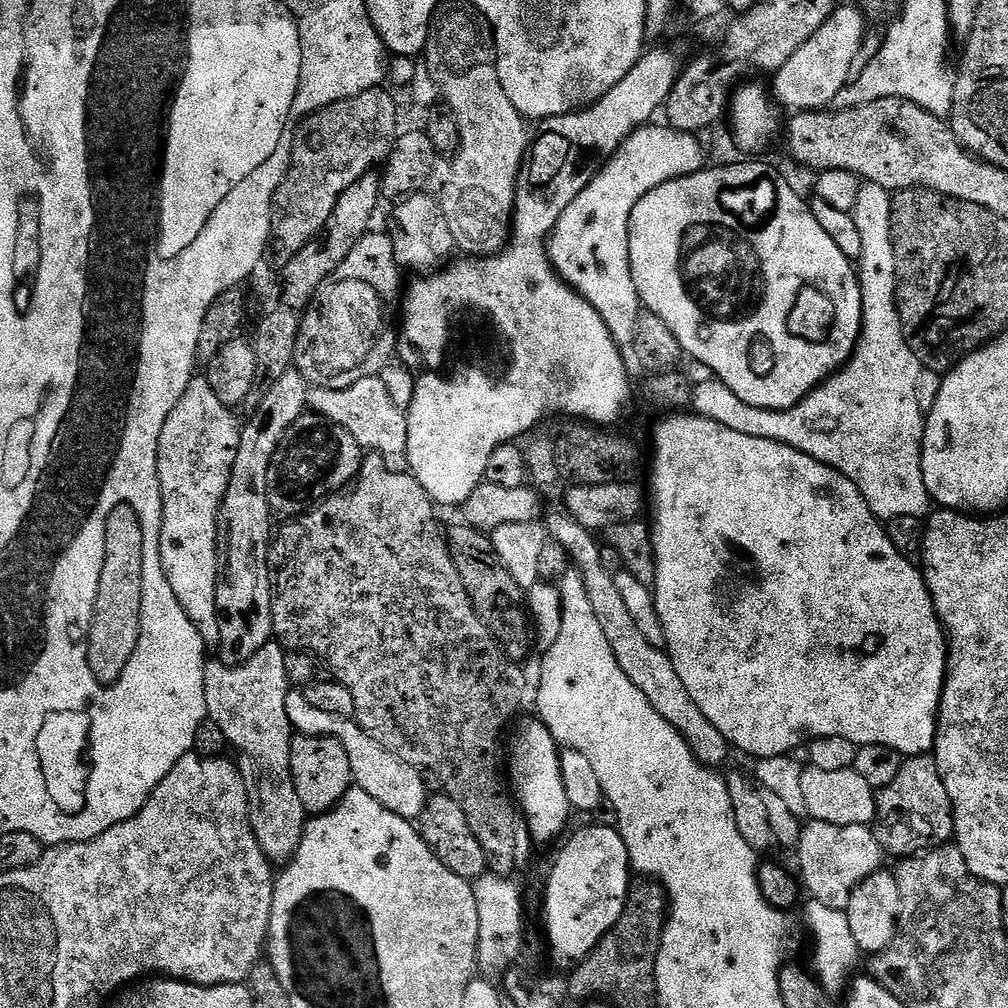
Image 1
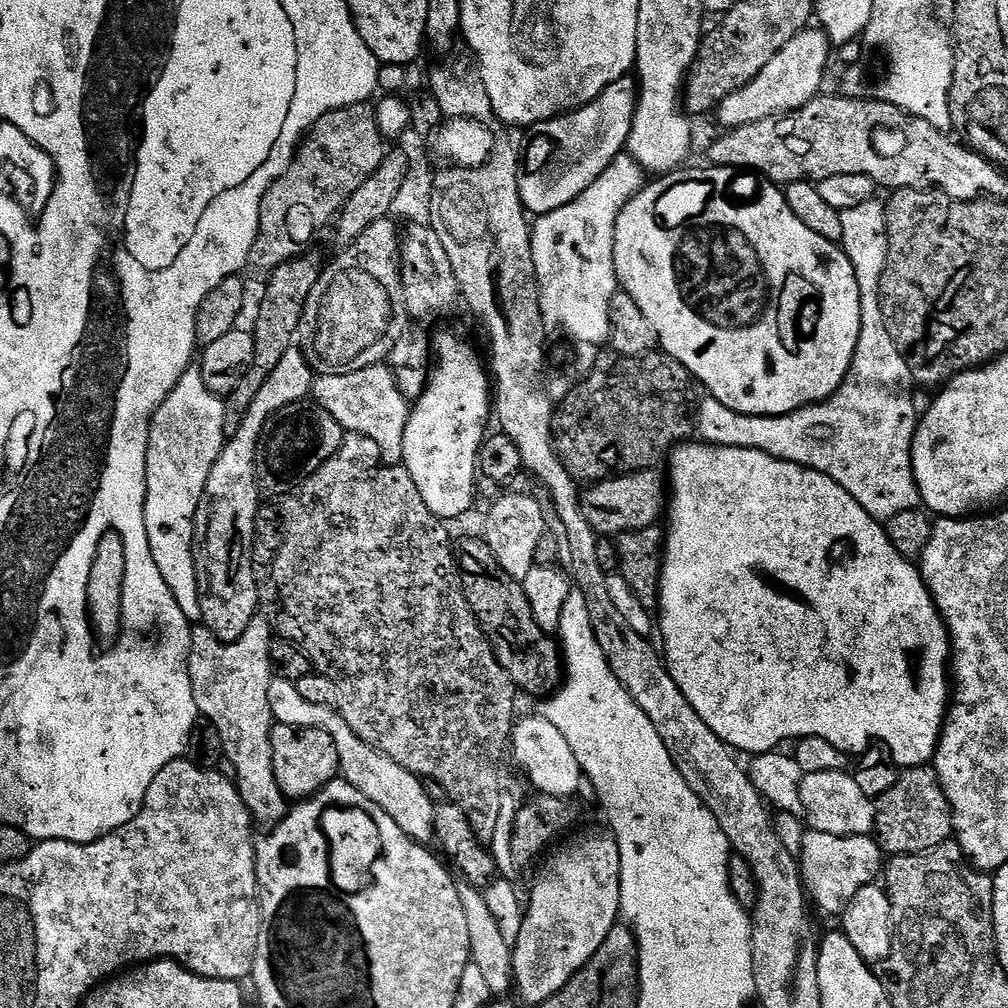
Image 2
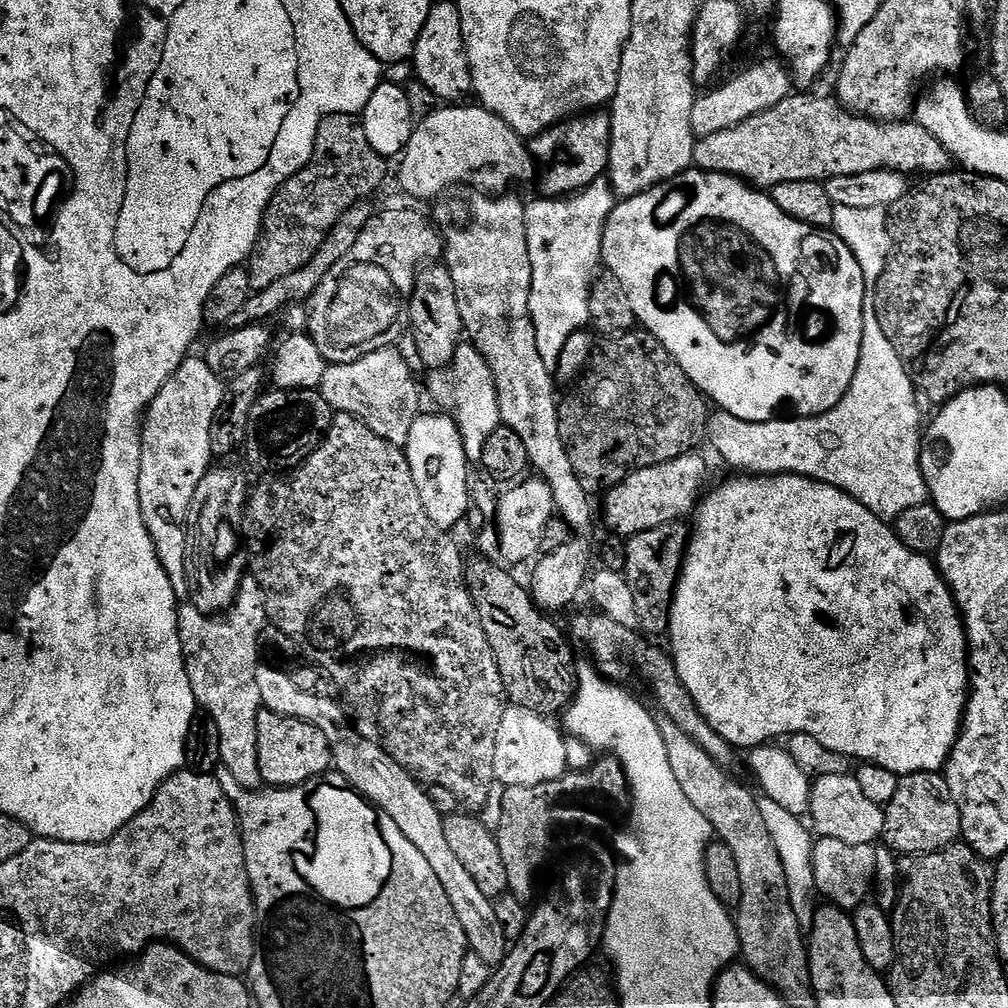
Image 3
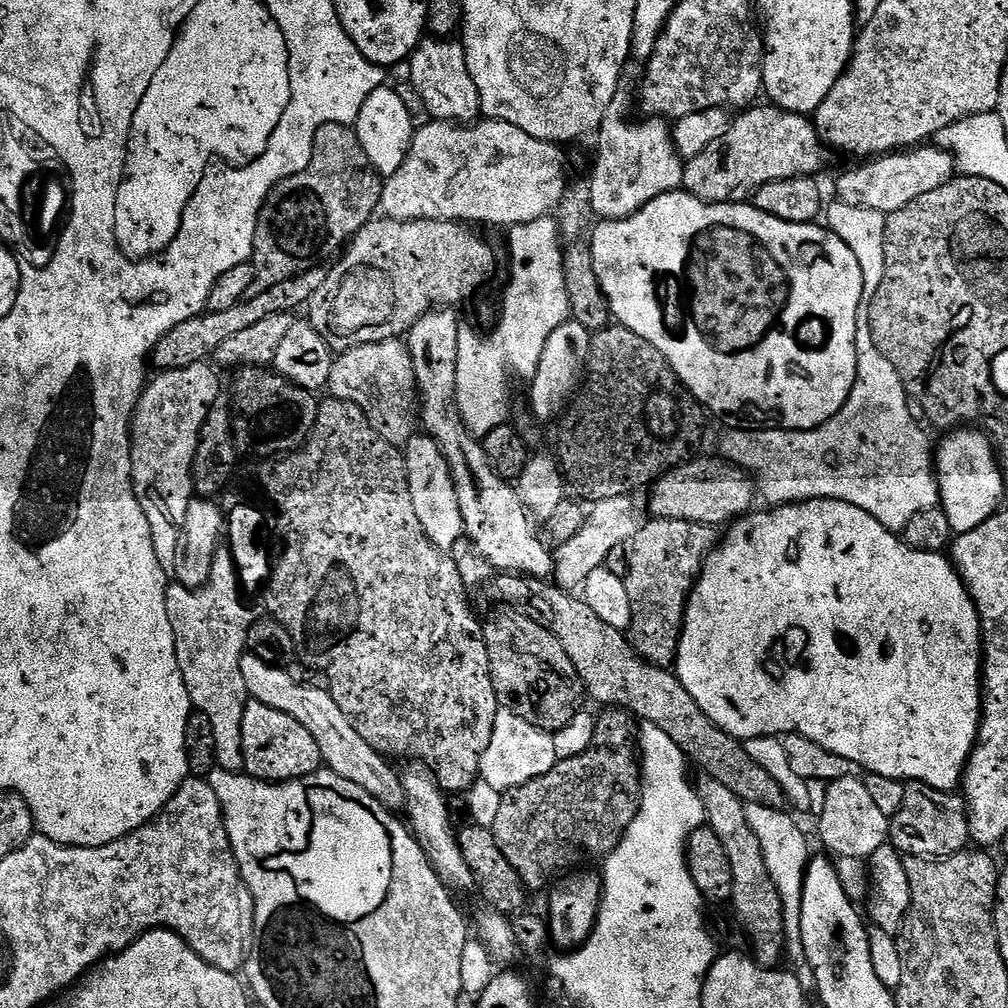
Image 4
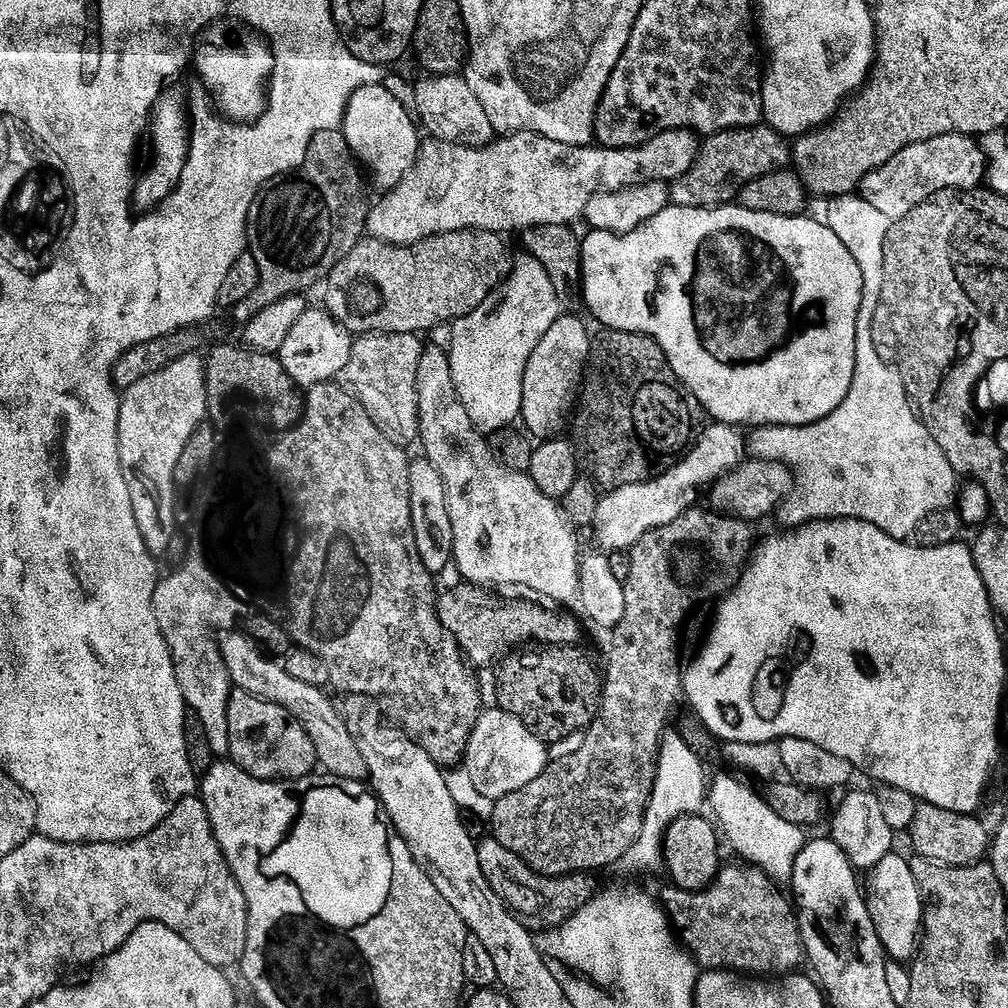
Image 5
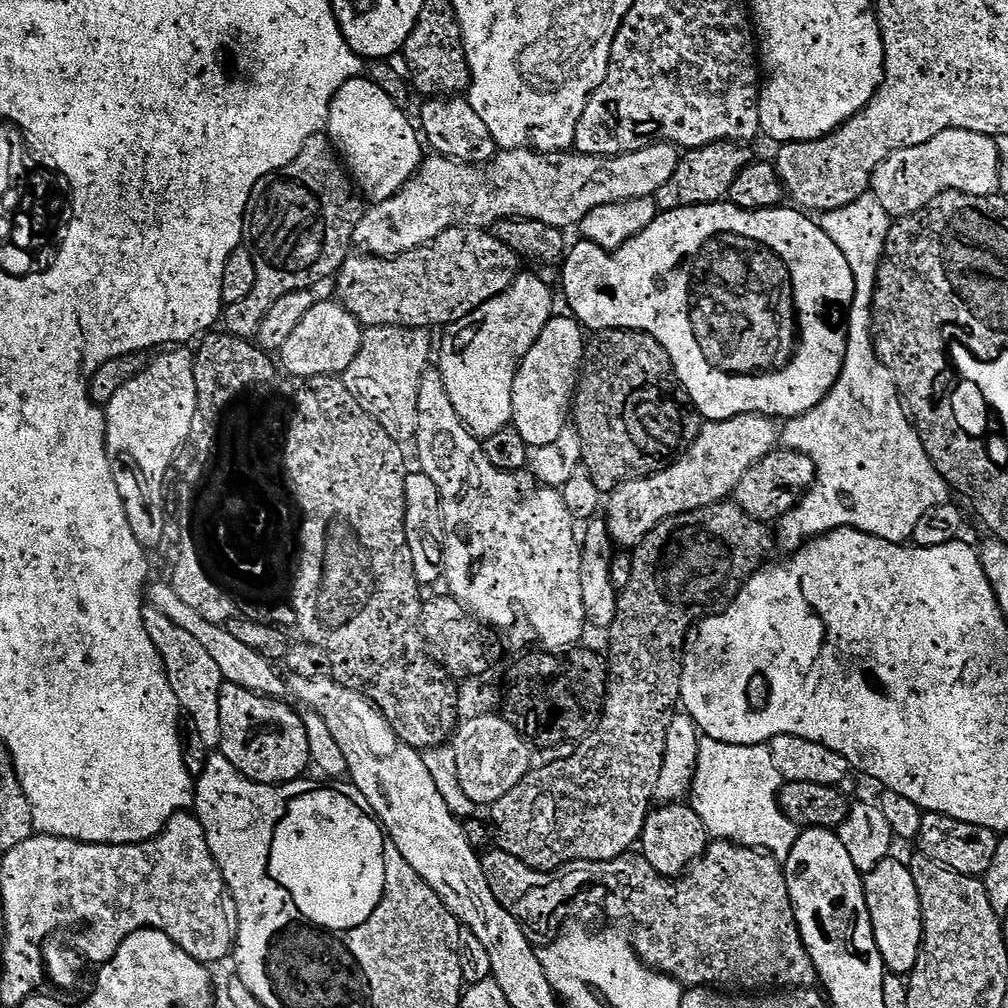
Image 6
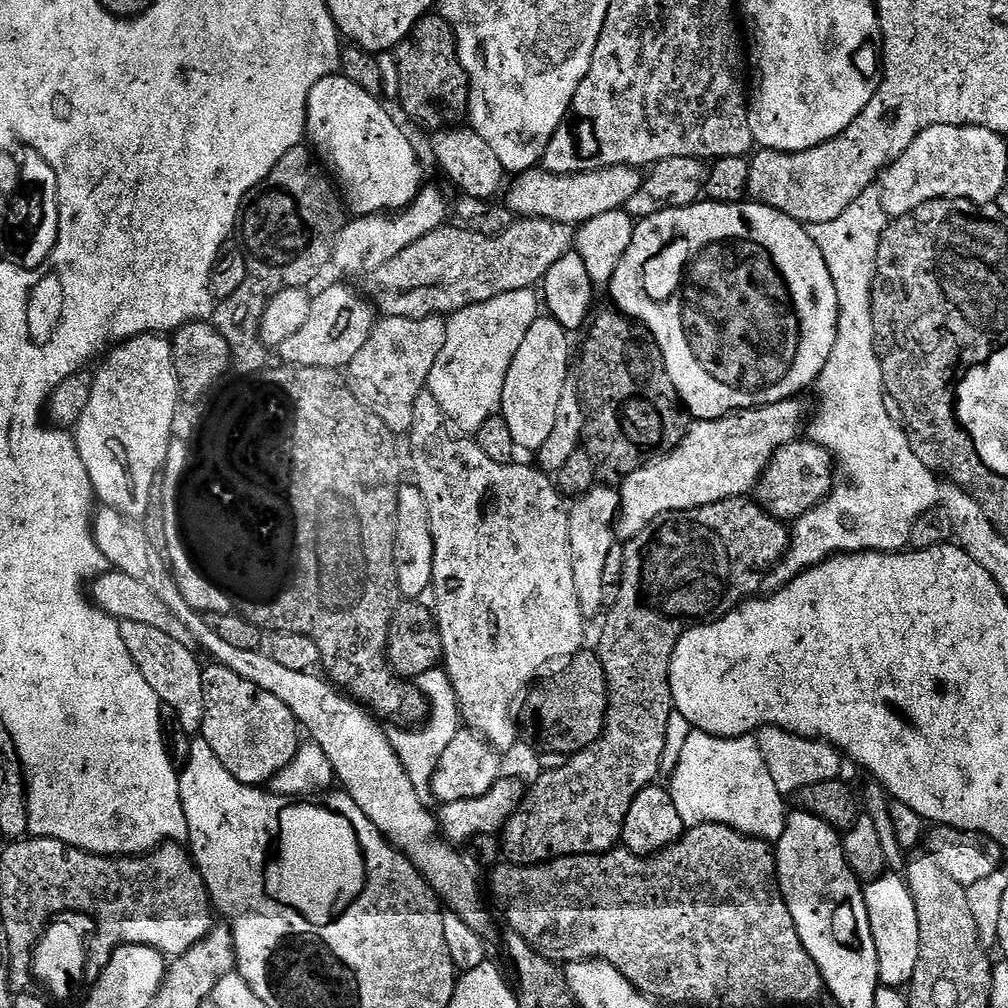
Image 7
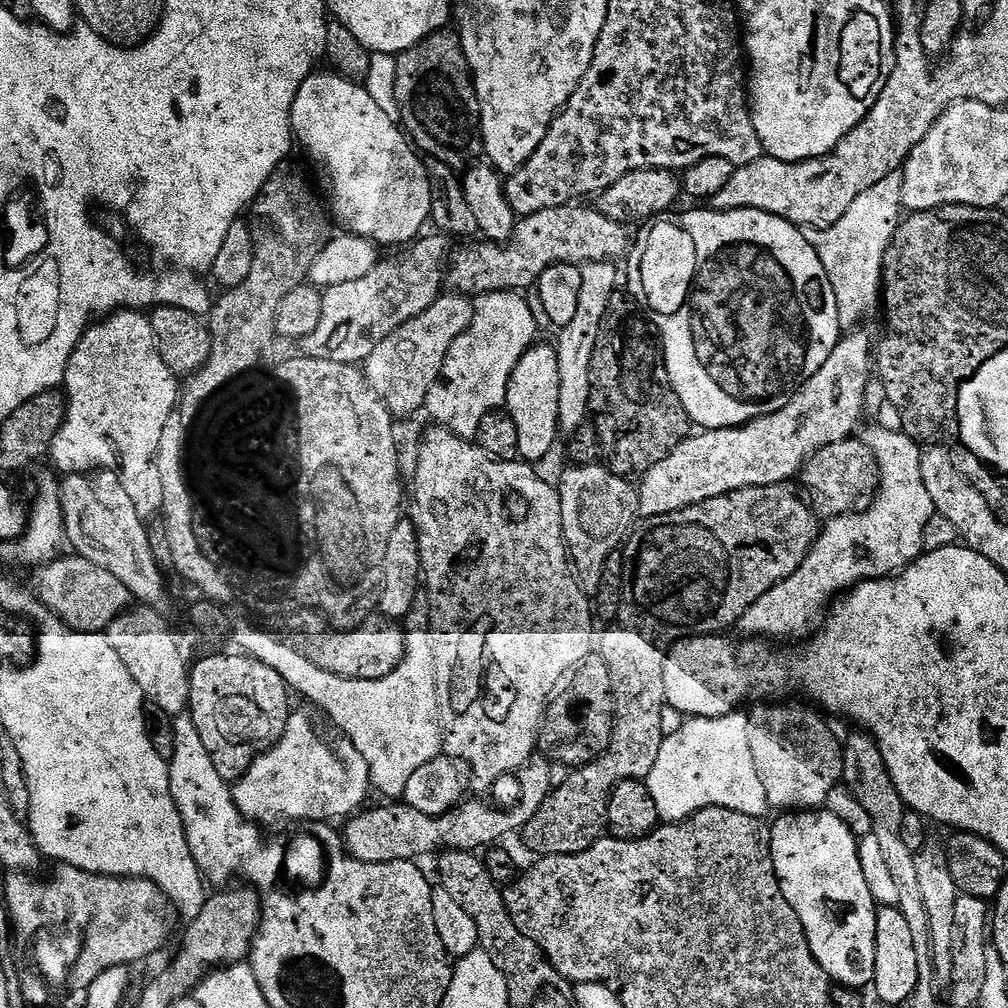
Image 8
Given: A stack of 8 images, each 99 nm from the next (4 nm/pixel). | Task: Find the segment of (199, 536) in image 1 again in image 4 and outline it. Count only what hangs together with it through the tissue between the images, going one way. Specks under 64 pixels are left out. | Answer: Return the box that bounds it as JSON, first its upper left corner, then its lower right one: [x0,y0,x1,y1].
[132,362,222,574]

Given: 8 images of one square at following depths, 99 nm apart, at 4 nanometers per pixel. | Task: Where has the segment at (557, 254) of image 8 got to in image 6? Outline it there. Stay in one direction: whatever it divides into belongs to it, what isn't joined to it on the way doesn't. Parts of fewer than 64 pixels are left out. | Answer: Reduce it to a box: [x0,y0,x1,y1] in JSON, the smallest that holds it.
[334,226,522,326]

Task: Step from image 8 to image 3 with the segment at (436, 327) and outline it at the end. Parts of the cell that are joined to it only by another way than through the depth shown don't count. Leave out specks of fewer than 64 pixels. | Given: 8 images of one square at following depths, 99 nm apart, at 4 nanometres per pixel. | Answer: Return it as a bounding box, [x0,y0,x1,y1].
[319,347,422,448]

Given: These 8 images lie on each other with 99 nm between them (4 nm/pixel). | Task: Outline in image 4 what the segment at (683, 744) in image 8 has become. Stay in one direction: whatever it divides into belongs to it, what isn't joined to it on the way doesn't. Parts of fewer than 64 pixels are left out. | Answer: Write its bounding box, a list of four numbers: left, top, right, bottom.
[746,804,816,995]

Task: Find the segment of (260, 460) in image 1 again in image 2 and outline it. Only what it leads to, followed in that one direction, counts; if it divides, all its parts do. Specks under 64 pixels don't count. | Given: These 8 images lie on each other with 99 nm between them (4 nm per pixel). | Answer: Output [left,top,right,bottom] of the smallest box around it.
[196,346,314,644]

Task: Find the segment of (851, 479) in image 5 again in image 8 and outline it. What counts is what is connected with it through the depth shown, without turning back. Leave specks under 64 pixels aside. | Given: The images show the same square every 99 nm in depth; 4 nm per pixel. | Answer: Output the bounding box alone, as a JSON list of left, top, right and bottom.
[738,174,934,638]

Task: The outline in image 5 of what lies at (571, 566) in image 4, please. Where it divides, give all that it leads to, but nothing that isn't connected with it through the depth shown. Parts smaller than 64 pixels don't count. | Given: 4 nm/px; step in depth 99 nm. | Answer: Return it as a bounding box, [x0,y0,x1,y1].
[594,422,746,553]

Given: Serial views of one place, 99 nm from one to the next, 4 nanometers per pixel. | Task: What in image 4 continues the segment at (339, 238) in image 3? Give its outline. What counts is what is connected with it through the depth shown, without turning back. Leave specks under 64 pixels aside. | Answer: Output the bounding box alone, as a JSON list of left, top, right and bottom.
[150,266,328,371]

